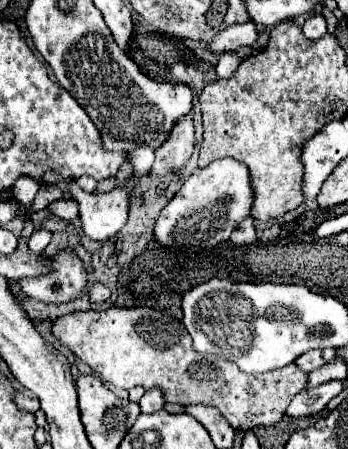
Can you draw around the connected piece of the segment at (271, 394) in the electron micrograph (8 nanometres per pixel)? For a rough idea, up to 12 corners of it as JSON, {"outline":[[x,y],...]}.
{"outline":[[113,306],[51,320],[111,386],[159,386],[241,432],[277,424],[307,374],[245,374],[185,326]]}

